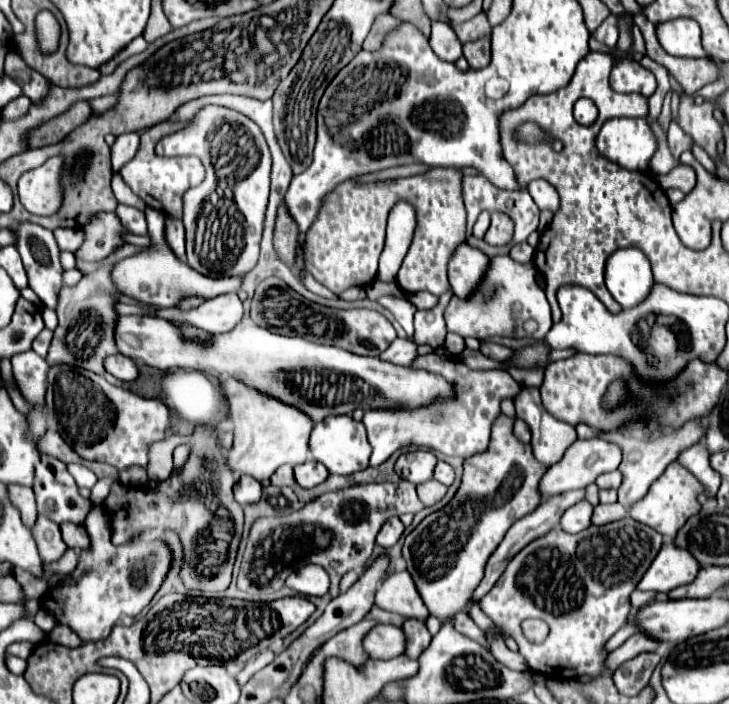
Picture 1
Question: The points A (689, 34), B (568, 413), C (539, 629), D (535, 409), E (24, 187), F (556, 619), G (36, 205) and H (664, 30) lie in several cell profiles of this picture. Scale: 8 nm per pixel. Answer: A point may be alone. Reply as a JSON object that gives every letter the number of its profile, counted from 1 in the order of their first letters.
{"A":1,"B":2,"C":3,"D":4,"E":5,"F":6,"G":5,"H":1}

